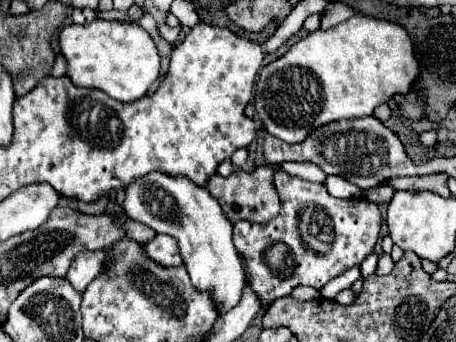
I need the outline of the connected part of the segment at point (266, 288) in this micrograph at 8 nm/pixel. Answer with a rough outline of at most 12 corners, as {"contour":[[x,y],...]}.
{"contour":[[276,169],[280,215],[234,223],[266,309],[376,247],[380,209]]}

